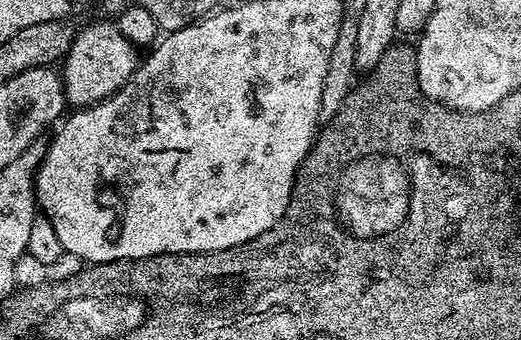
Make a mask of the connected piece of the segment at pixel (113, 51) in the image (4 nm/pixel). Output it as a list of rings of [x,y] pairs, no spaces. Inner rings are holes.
[[[96,22],[77,31],[71,48],[62,61],[61,80],[64,83],[65,101],[76,110],[112,96],[136,72],[140,56],[133,41],[121,34],[115,26]]]

